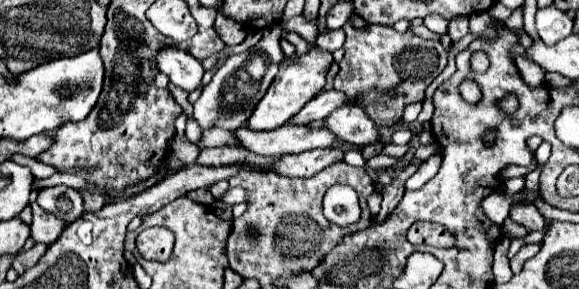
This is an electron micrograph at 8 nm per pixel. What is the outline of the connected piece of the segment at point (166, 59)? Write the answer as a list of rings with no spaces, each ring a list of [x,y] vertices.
[[[171,44],[159,48],[155,64],[157,70],[165,74],[171,84],[183,88],[185,92],[193,92],[203,78],[201,62],[195,56],[191,56],[187,50],[181,50]]]

